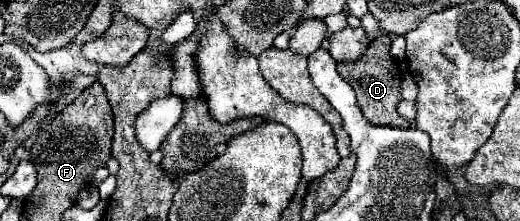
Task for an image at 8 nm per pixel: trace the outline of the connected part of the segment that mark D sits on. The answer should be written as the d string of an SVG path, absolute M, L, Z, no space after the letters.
M381 35L369 45L367 53L363 57L359 57L359 61L355 61L355 63L341 63L341 65L337 65L337 71L341 73L341 77L357 93L359 109L361 109L361 113L365 115L365 119L369 123L407 129L409 121L403 119L397 113L397 103L401 101L401 71L399 71L399 65L391 57L389 51L391 51L391 37L389 35Z

